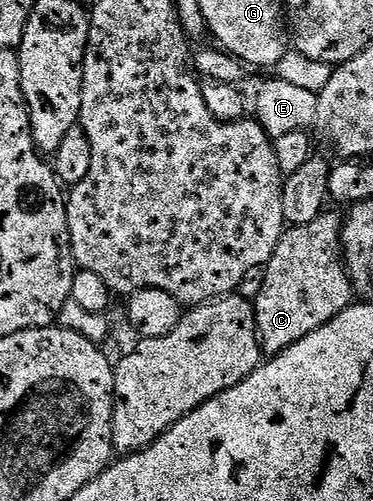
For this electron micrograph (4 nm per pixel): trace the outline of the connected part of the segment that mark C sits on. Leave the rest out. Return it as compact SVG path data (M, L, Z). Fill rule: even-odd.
M326 210L307 225L290 226L263 268L265 276L253 303L257 337L266 356L286 351L315 329L327 325L354 302L355 284L345 270L341 245L342 216Z

